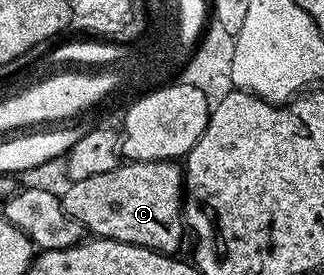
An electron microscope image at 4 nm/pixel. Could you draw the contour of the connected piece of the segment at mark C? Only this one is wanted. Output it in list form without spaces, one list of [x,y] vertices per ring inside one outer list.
[[[175,160],[128,161],[102,175],[71,182],[62,193],[64,209],[78,219],[89,234],[108,237],[131,245],[141,245],[169,255],[186,241],[182,220],[182,198],[185,196],[184,175]]]

